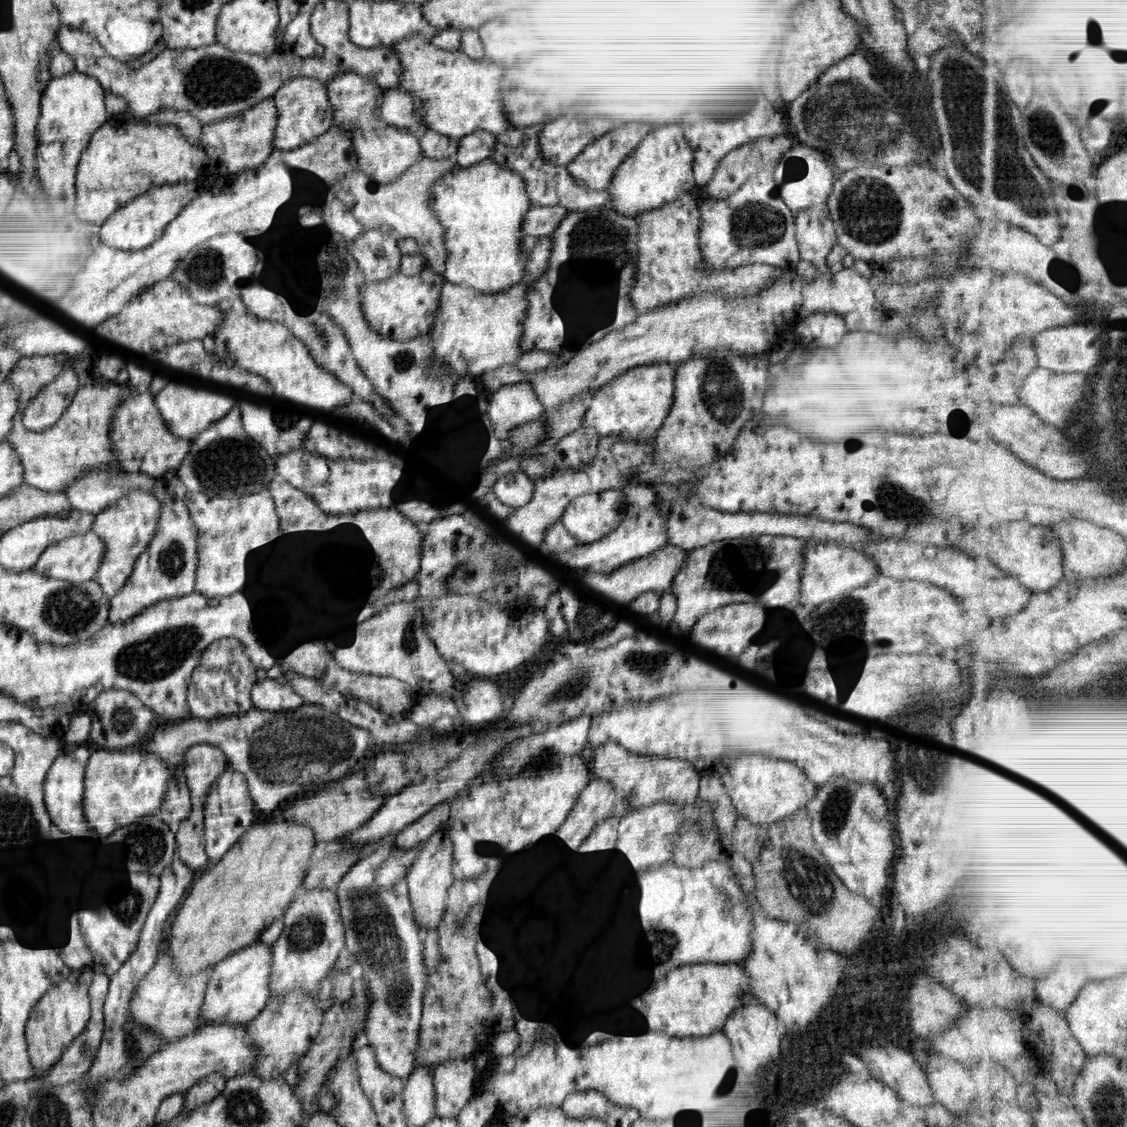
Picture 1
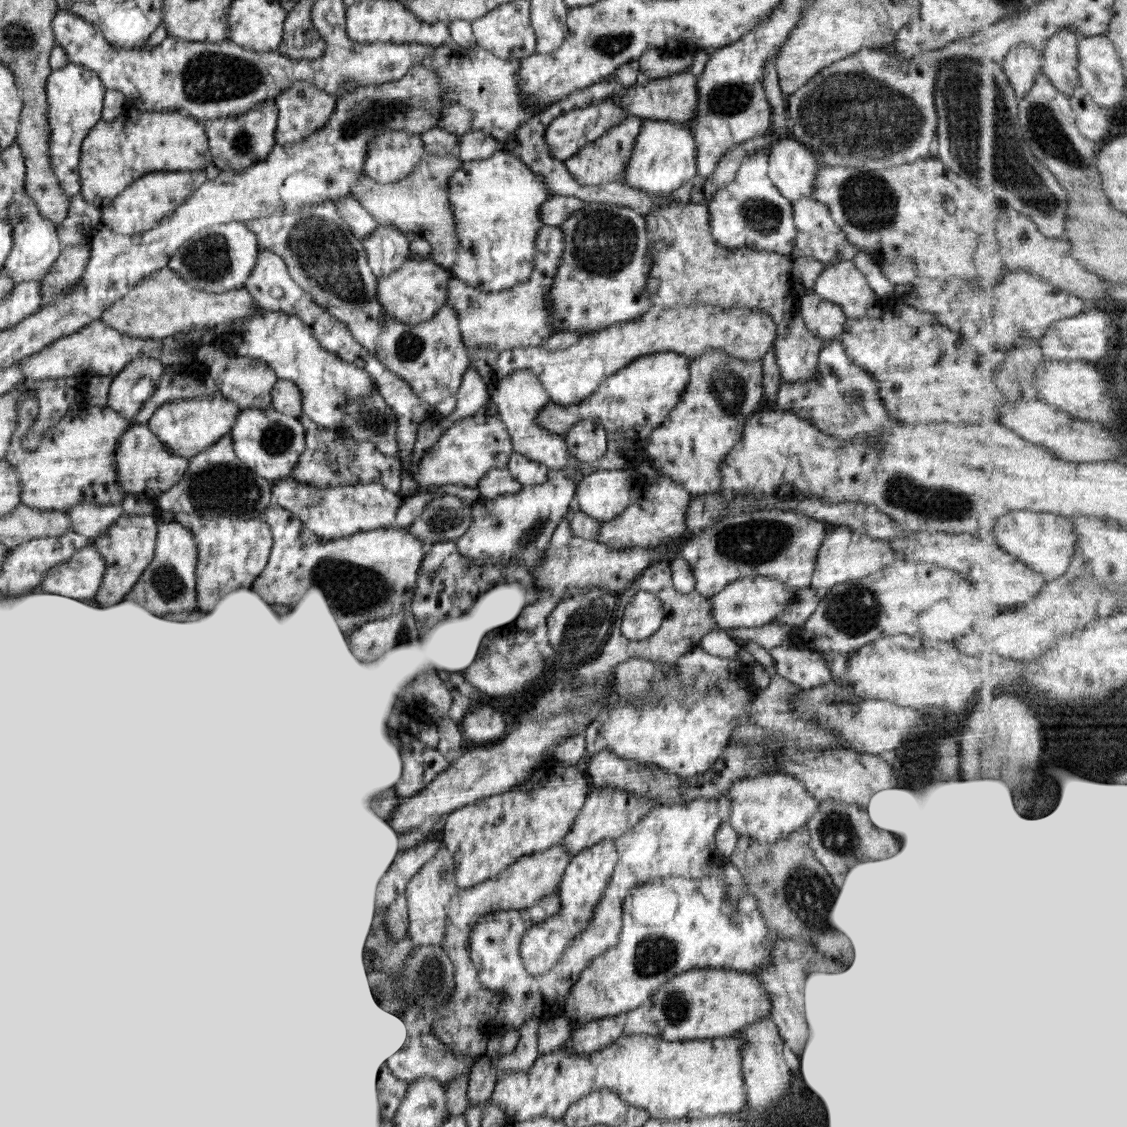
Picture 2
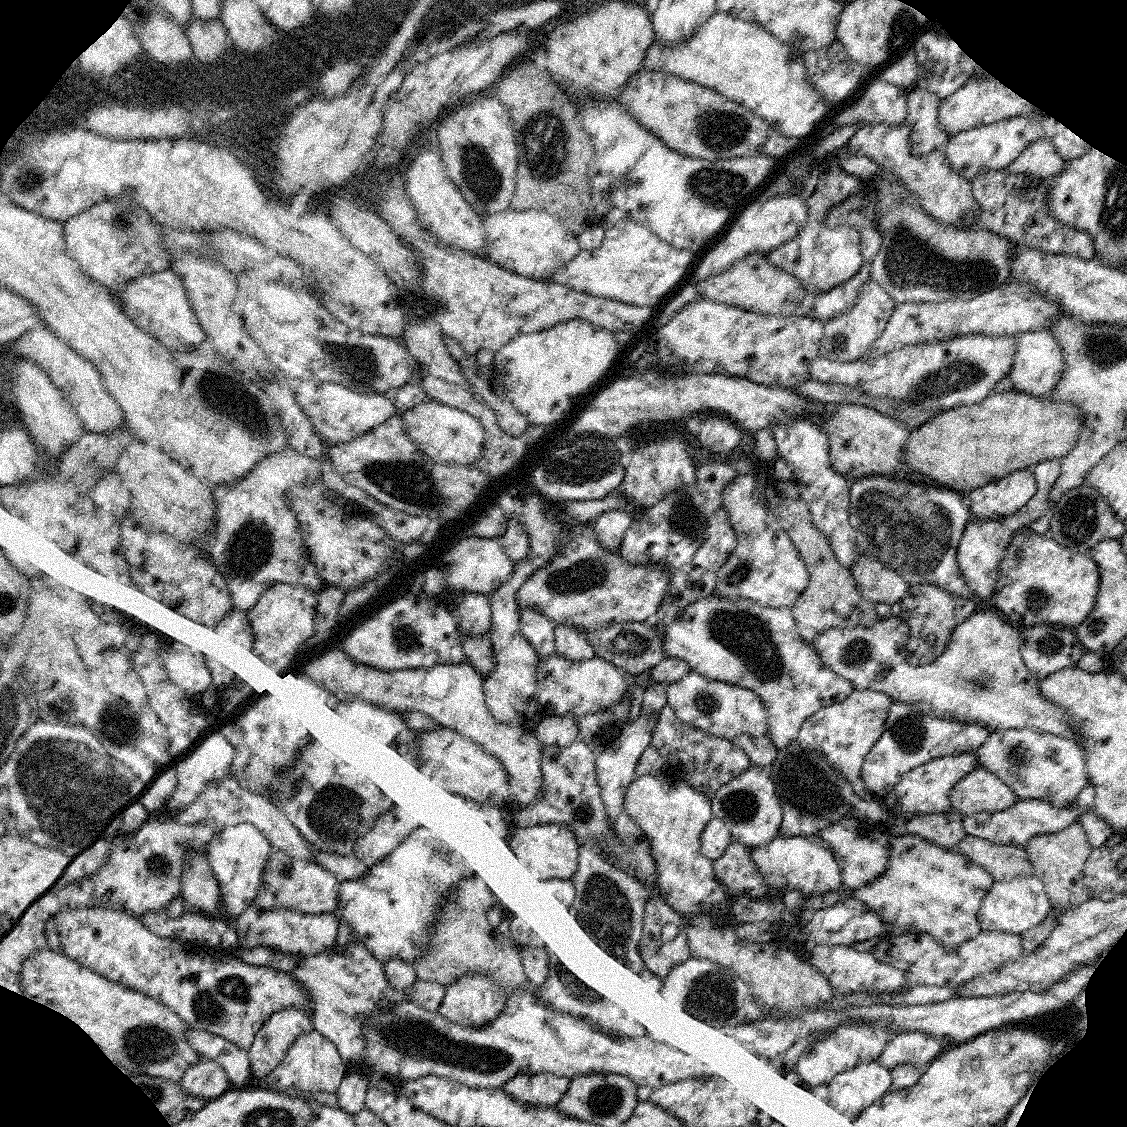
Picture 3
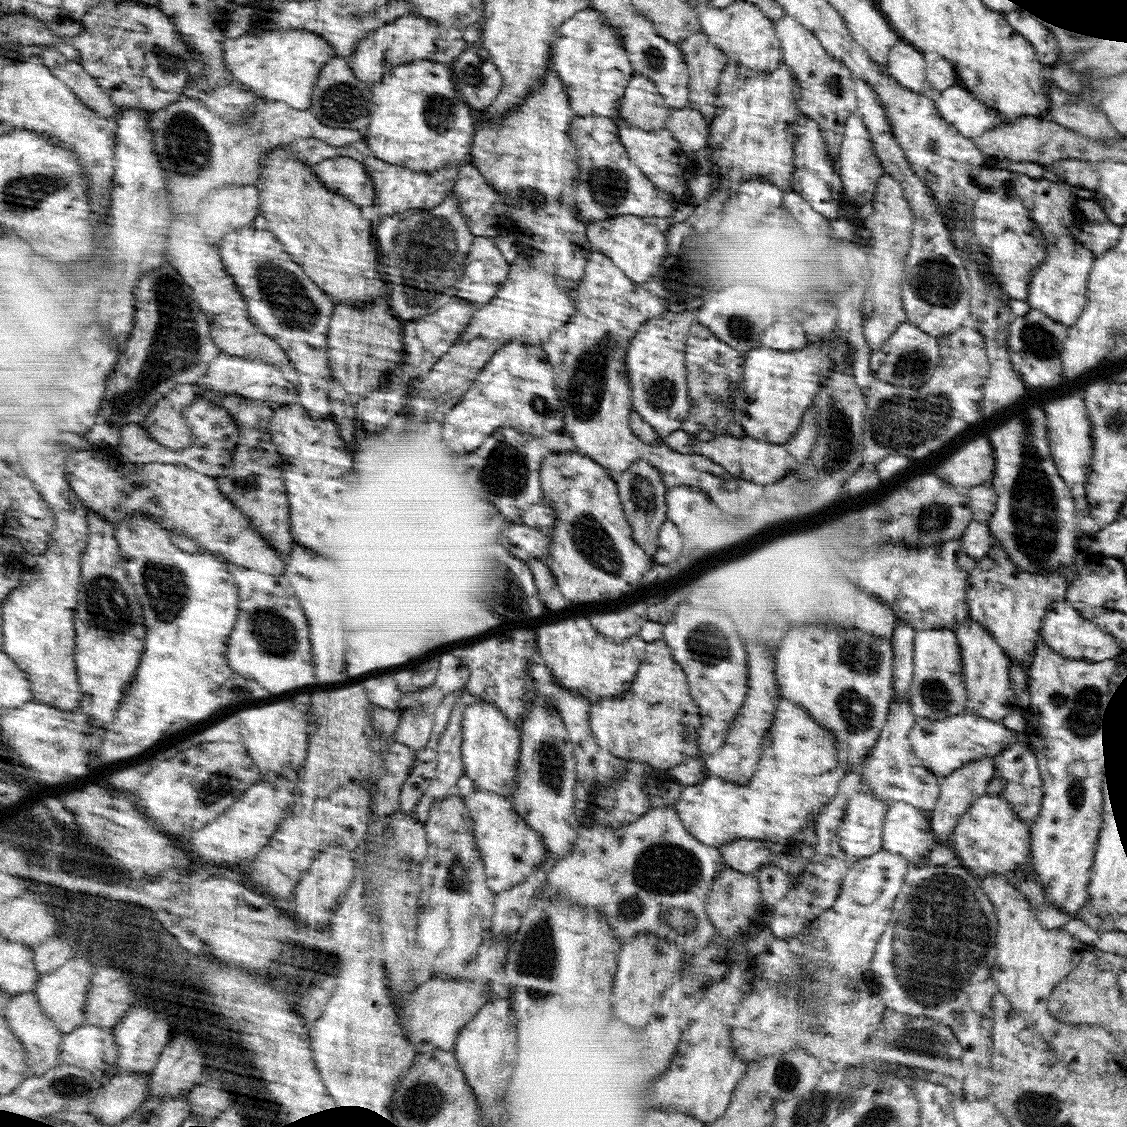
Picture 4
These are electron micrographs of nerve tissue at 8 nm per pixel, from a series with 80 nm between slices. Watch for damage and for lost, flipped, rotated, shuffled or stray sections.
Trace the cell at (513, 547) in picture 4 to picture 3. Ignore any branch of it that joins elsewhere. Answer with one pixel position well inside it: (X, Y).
(609, 528)

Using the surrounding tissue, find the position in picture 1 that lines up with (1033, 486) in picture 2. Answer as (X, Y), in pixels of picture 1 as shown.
(1029, 501)

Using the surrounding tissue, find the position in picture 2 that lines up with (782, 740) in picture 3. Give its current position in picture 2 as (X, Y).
(279, 519)

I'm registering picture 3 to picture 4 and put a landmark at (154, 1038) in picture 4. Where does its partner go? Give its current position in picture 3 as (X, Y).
(269, 0)

